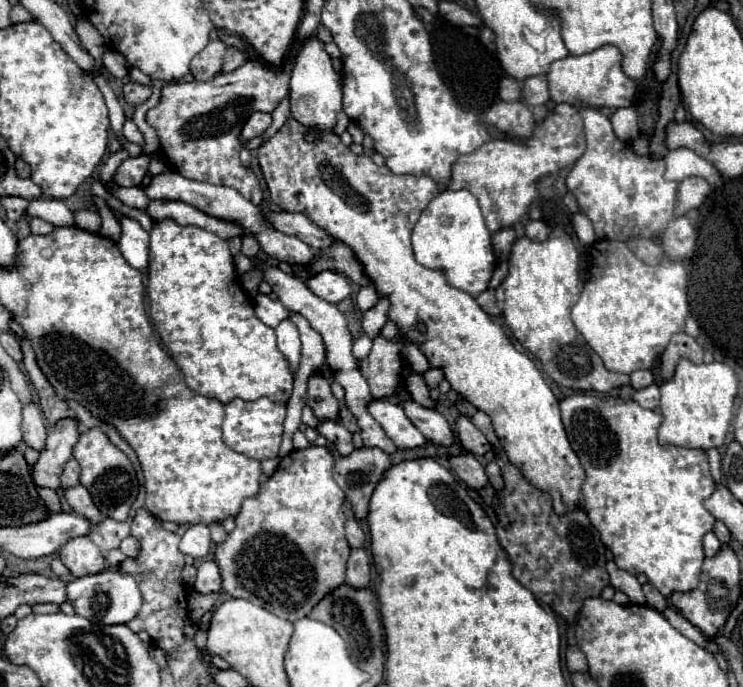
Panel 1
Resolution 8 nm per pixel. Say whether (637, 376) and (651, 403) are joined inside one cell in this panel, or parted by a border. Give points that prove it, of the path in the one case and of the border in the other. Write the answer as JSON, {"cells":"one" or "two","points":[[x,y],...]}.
{"cells":"two","points":[[632,391],[644,389],[645,387],[652,385],[656,381]]}

